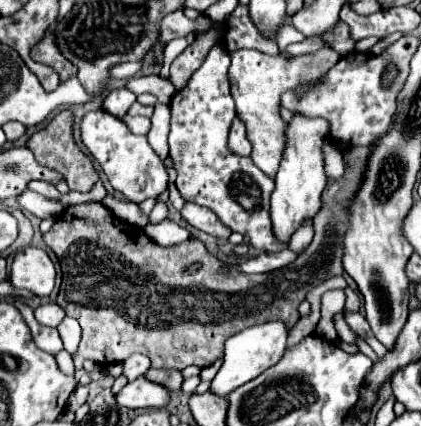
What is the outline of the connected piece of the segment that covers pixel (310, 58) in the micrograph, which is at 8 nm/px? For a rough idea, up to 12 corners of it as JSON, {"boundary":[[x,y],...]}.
{"boundary":[[329,47],[283,59],[231,53],[237,117],[253,163],[275,179],[287,145],[281,93],[319,79]]}

